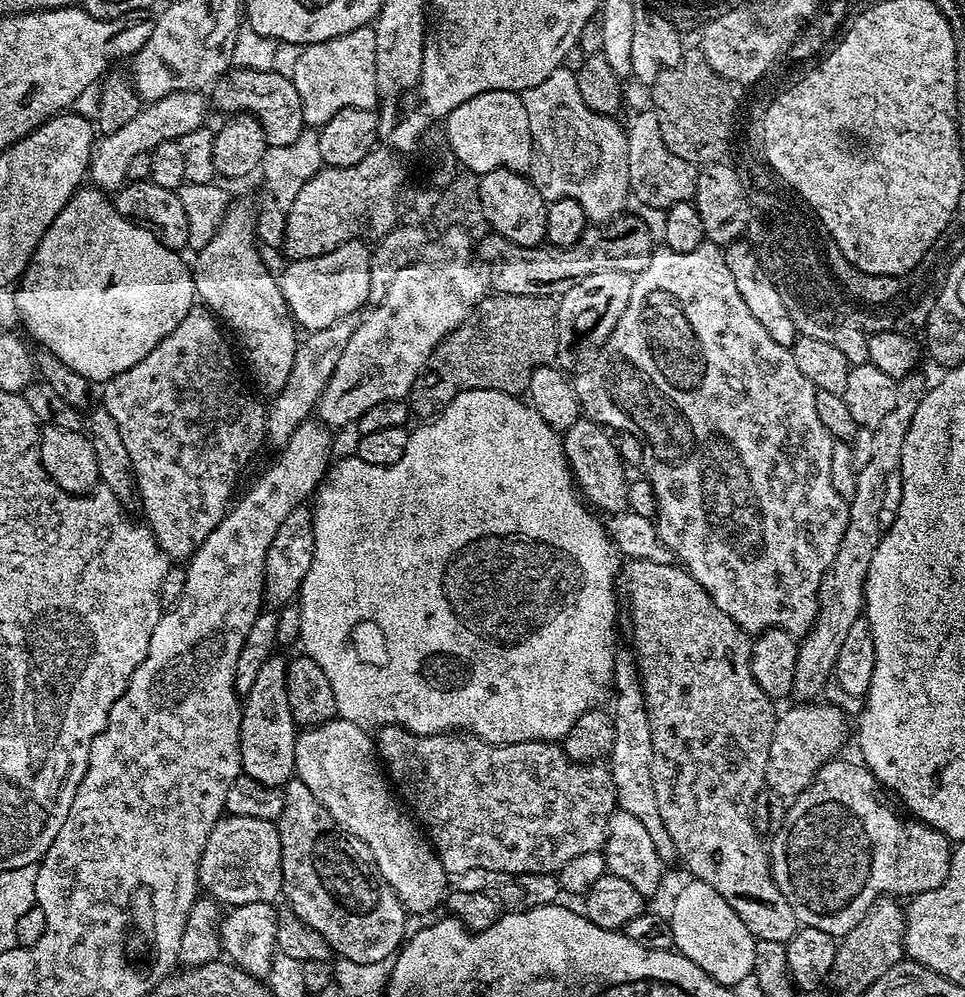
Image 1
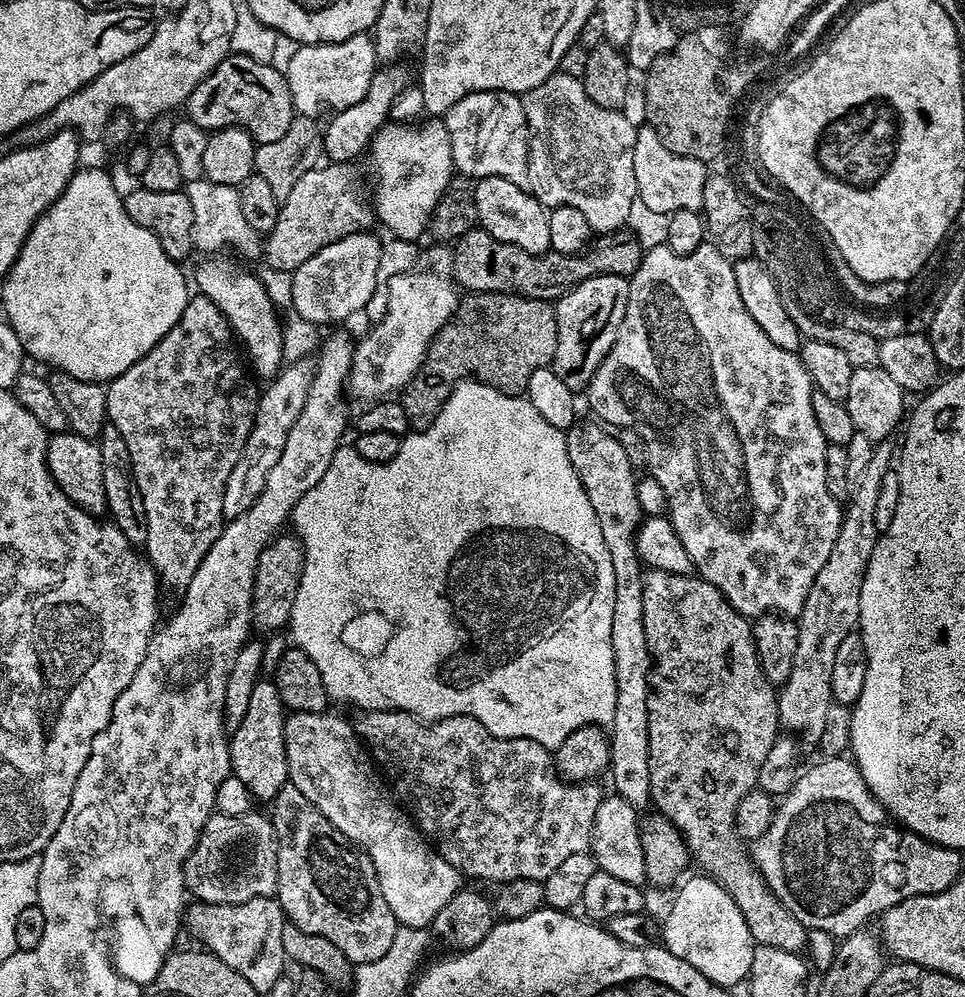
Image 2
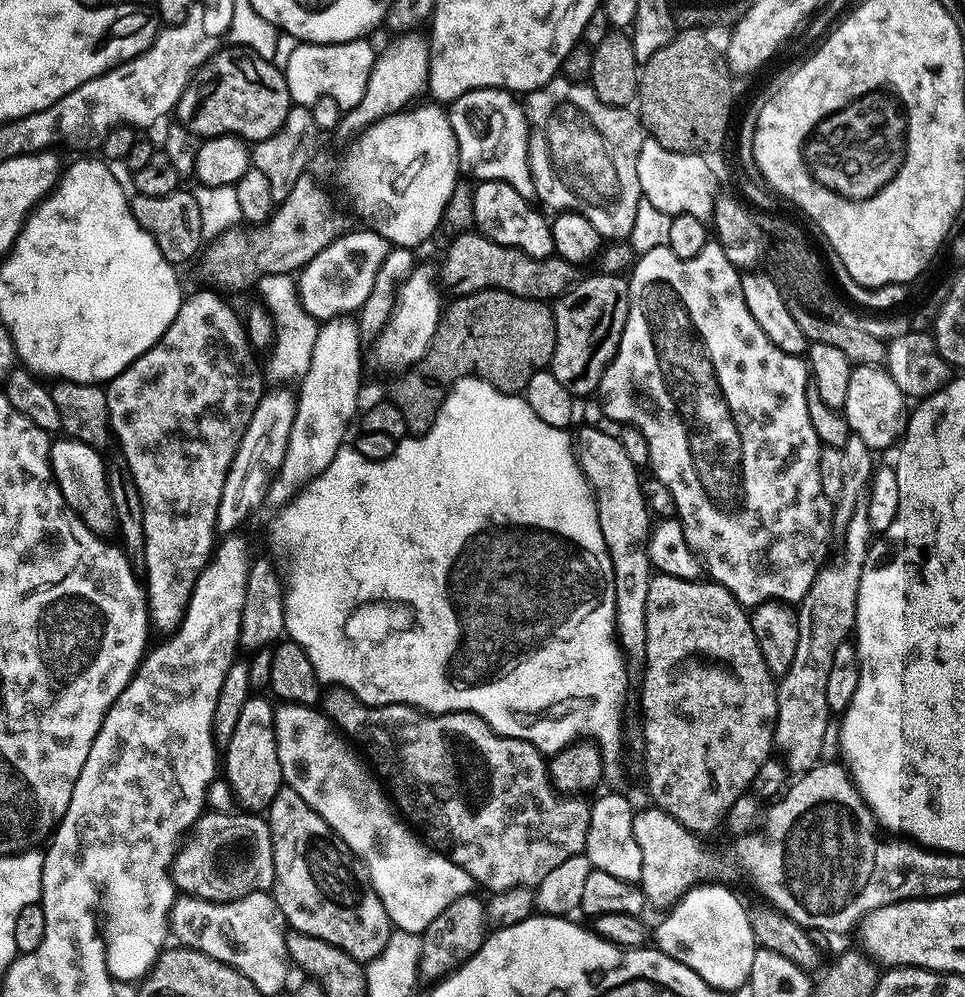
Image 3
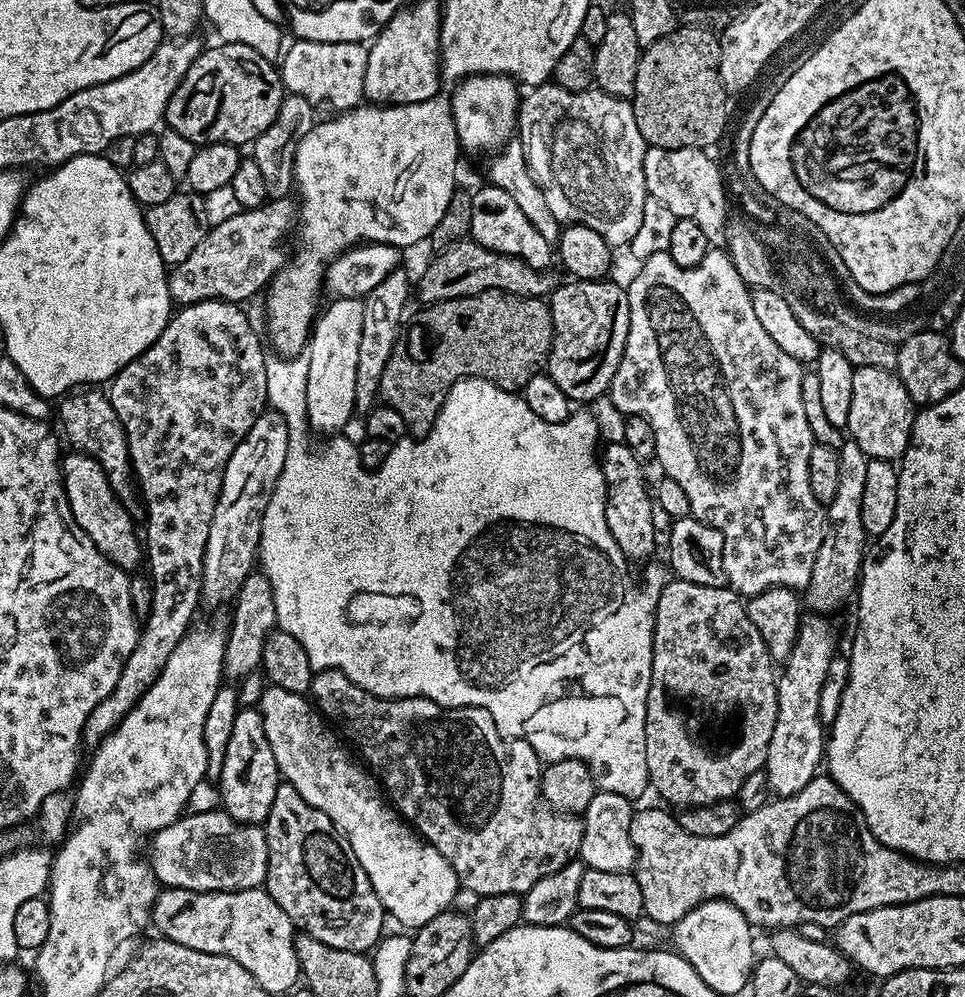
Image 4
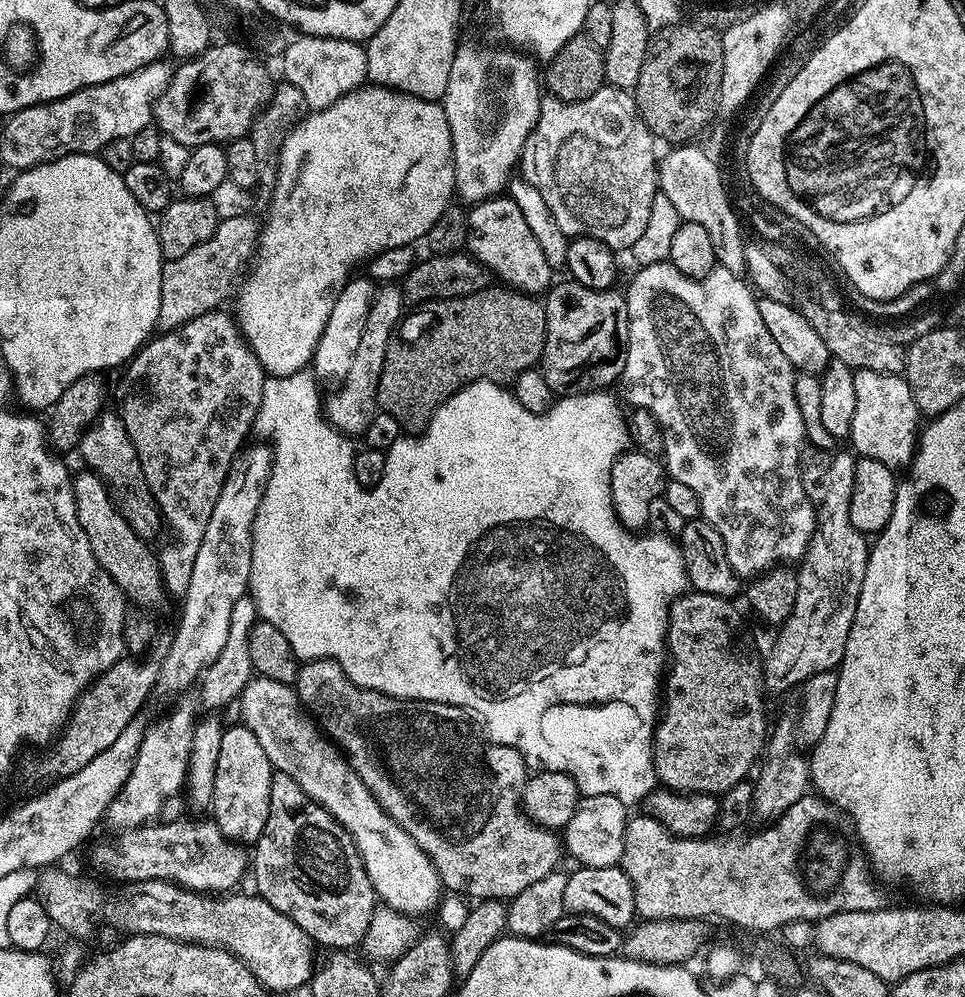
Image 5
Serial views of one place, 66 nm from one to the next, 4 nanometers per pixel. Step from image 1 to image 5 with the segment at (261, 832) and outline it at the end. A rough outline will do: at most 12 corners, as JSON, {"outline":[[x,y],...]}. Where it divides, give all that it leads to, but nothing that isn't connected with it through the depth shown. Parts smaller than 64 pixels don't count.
{"outline":[[215,820],[153,822],[100,844],[126,881],[228,894],[250,852]]}

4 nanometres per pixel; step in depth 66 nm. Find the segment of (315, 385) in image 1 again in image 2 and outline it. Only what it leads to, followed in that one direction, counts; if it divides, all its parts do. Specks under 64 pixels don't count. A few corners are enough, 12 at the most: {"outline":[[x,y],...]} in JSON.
{"outline":[[289,363],[259,393],[230,470],[225,521],[250,510],[306,406],[314,364]]}

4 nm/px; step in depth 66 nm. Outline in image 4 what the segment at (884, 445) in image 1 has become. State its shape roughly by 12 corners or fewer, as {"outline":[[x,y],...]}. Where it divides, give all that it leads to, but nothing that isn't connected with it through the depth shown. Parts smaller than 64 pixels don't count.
{"outline":[[823,615],[800,625],[776,685],[763,771],[773,797],[821,771],[820,691],[837,655]]}

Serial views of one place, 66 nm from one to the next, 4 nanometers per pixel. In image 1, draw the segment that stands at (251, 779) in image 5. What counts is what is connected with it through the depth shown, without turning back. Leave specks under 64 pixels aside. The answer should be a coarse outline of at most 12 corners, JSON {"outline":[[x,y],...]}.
{"outline":[[273,654],[243,697],[243,775],[279,789],[293,779],[298,725],[288,660]]}

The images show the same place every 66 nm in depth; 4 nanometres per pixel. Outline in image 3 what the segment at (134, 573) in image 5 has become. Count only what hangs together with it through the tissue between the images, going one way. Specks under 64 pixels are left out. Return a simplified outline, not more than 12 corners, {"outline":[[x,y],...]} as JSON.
{"outline":[[52,440],[62,498],[101,538],[117,531],[106,461],[81,440]]}

